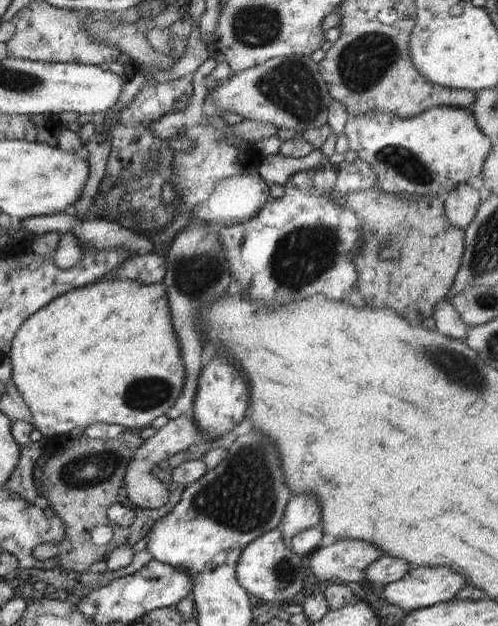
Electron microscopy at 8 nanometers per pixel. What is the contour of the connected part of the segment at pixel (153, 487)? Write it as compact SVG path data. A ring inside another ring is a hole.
M179 417L175 420L169 420L165 427L143 442L143 445L131 456L131 461L127 464L124 475L125 489L127 497L131 503L145 508L158 508L168 502L169 490L167 485L161 482L151 474L151 468L158 465L160 461L175 459L181 451L186 450L193 441L204 441L199 428L195 426L193 417Z

